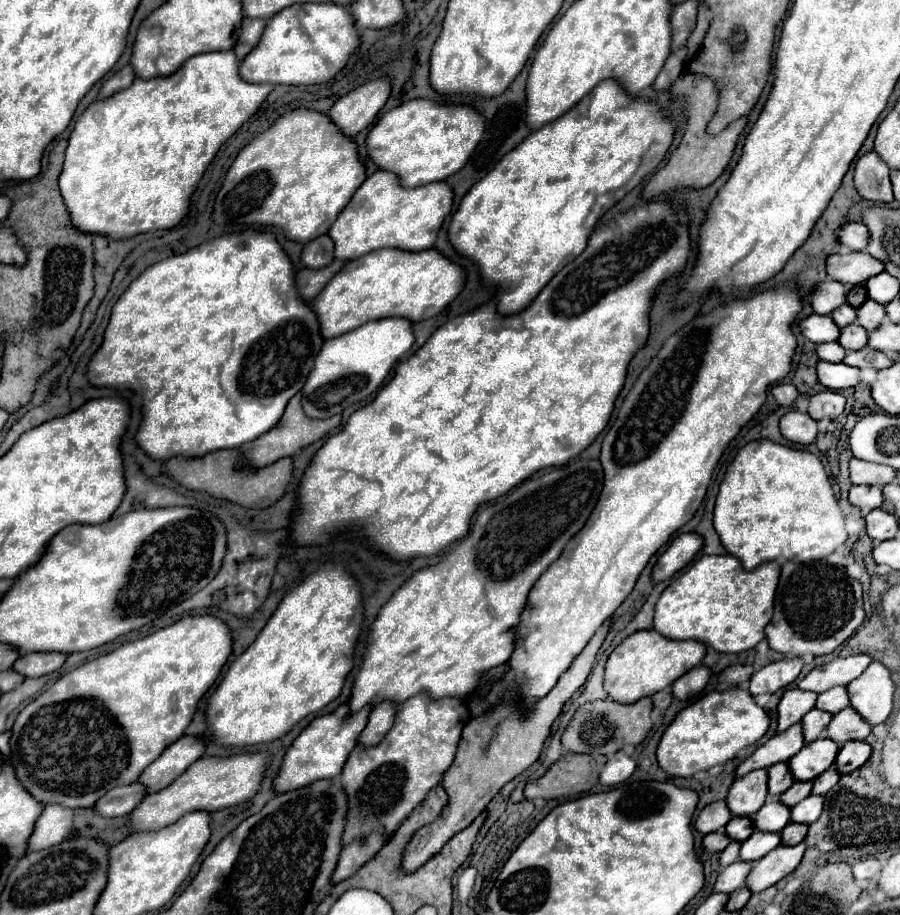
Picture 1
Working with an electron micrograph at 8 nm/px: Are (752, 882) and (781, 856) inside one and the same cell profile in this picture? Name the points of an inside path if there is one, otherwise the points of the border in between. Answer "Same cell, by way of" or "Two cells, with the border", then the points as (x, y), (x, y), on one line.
Same cell, by way of (774, 873)

